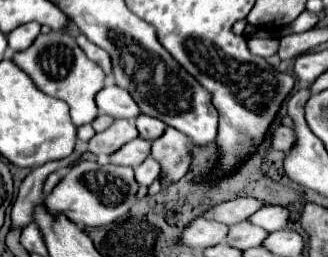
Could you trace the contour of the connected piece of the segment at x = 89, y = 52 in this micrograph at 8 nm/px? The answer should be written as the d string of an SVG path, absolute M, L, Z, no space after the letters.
M82 33L76 35L76 43L86 53L88 59L92 59L94 63L98 63L104 69L104 73L110 75L110 59L108 59L108 53L104 53L100 47L96 47L94 43L90 43Z

